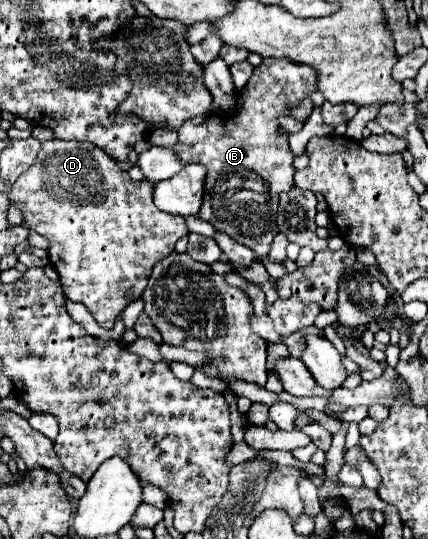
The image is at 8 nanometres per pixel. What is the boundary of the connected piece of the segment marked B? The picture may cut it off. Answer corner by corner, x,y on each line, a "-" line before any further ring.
264,58
264,62
254,68
248,86
240,92
234,112
198,116
186,120
178,130
180,136
174,146
178,156
208,168
206,194
198,216
254,250
256,258
270,252
270,244
278,234
278,194
294,186
294,154
288,146
288,138
278,132
278,116
288,114
288,104
298,104
310,96
316,90
316,82
318,72
310,66

